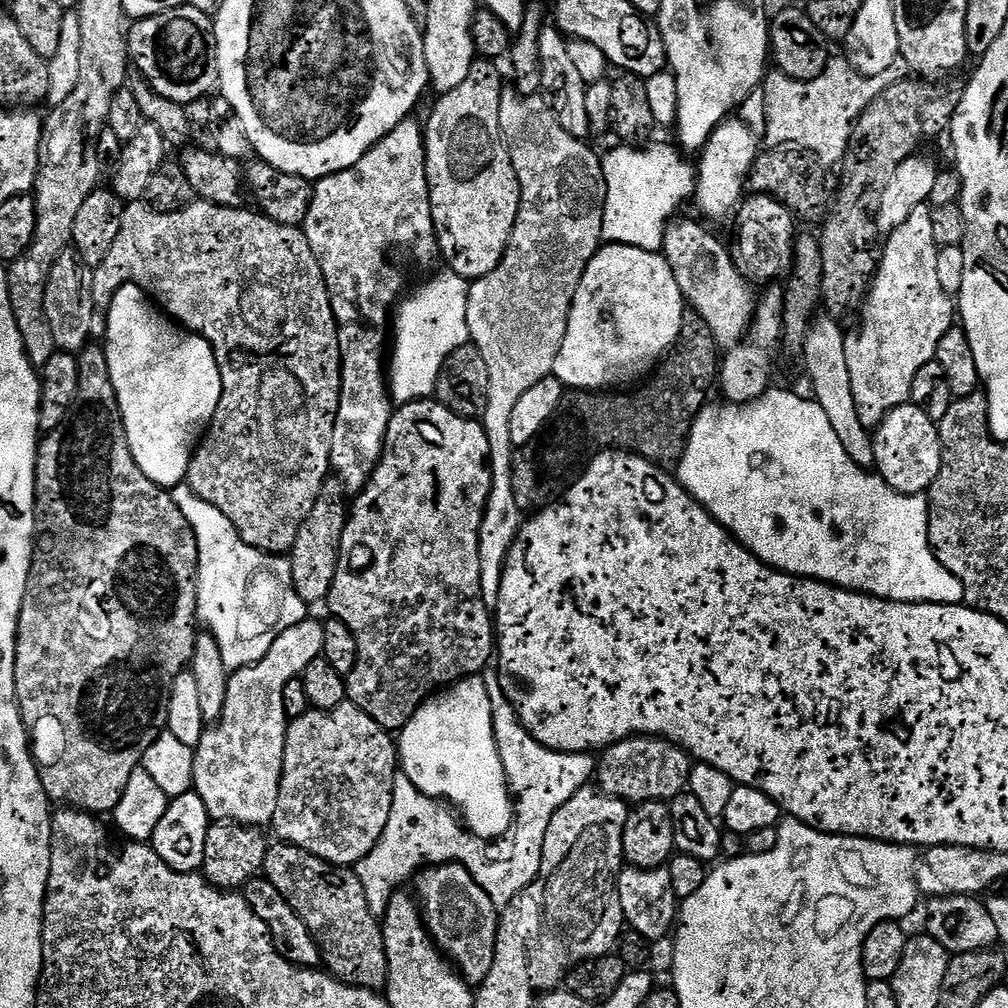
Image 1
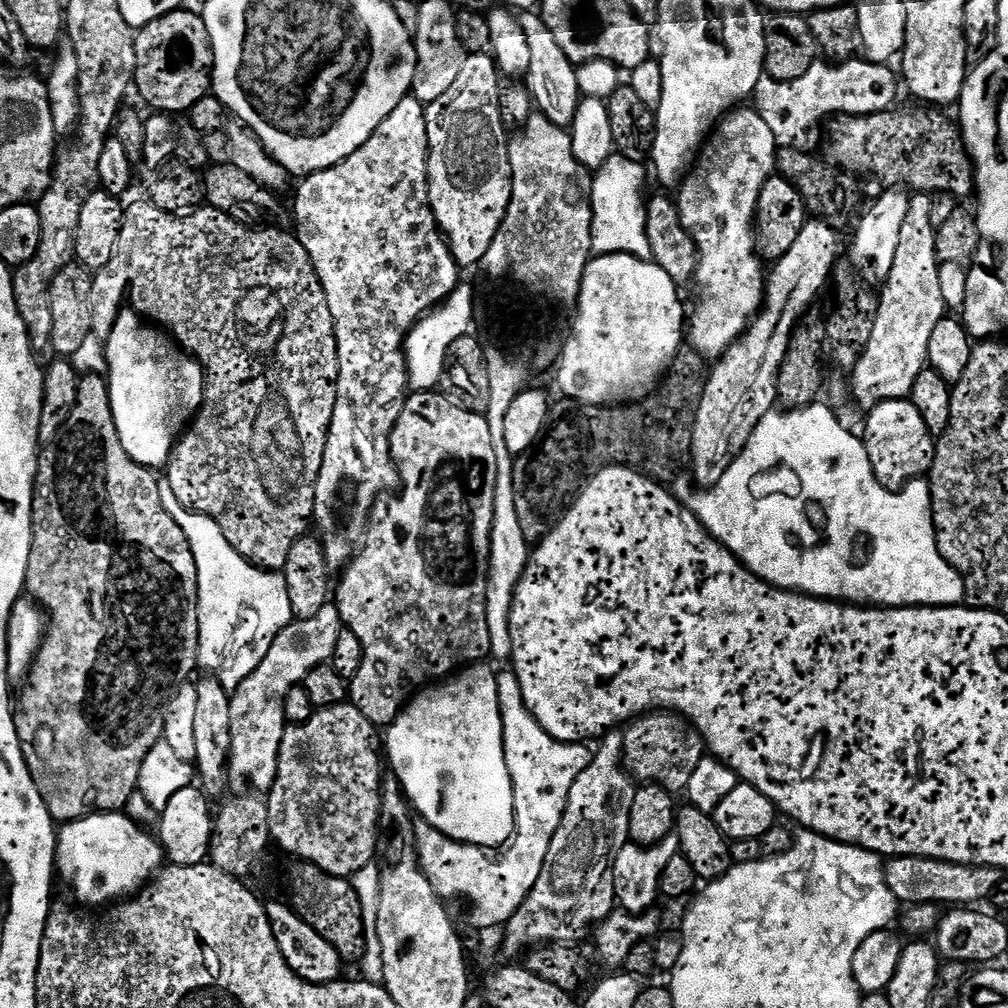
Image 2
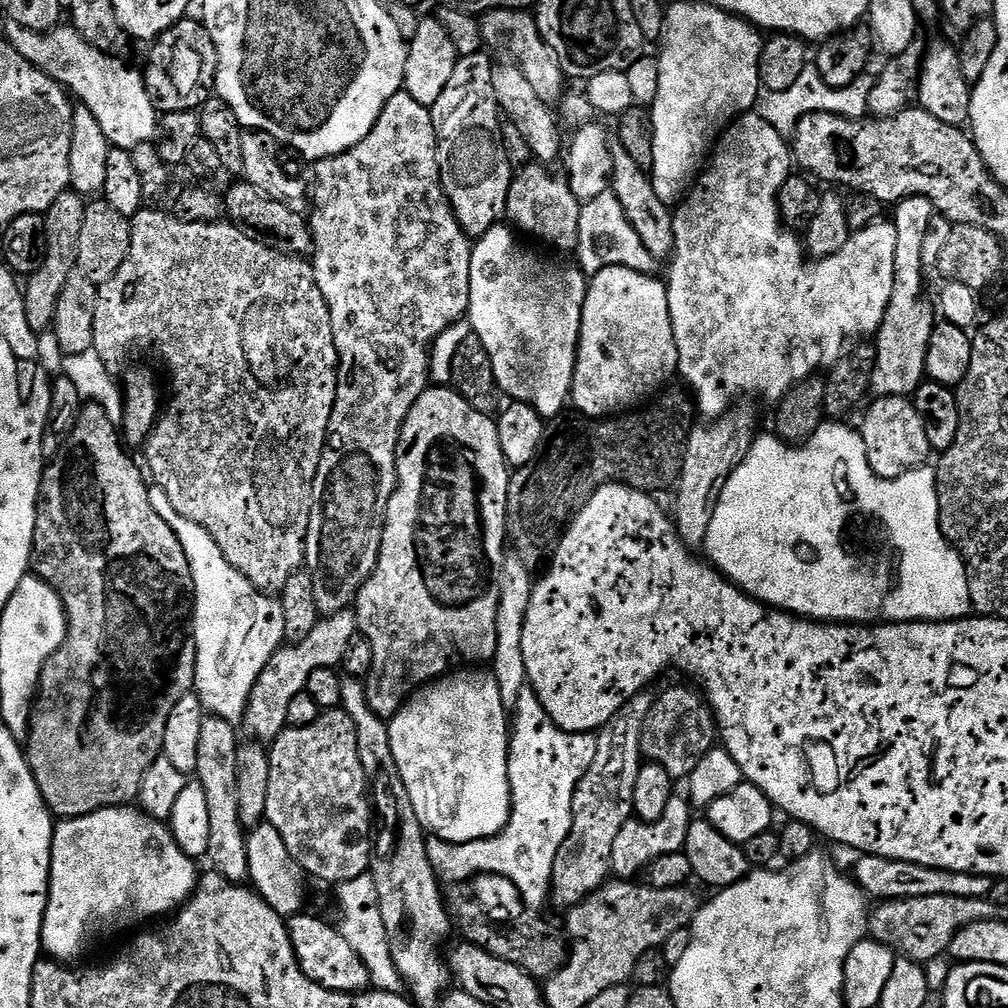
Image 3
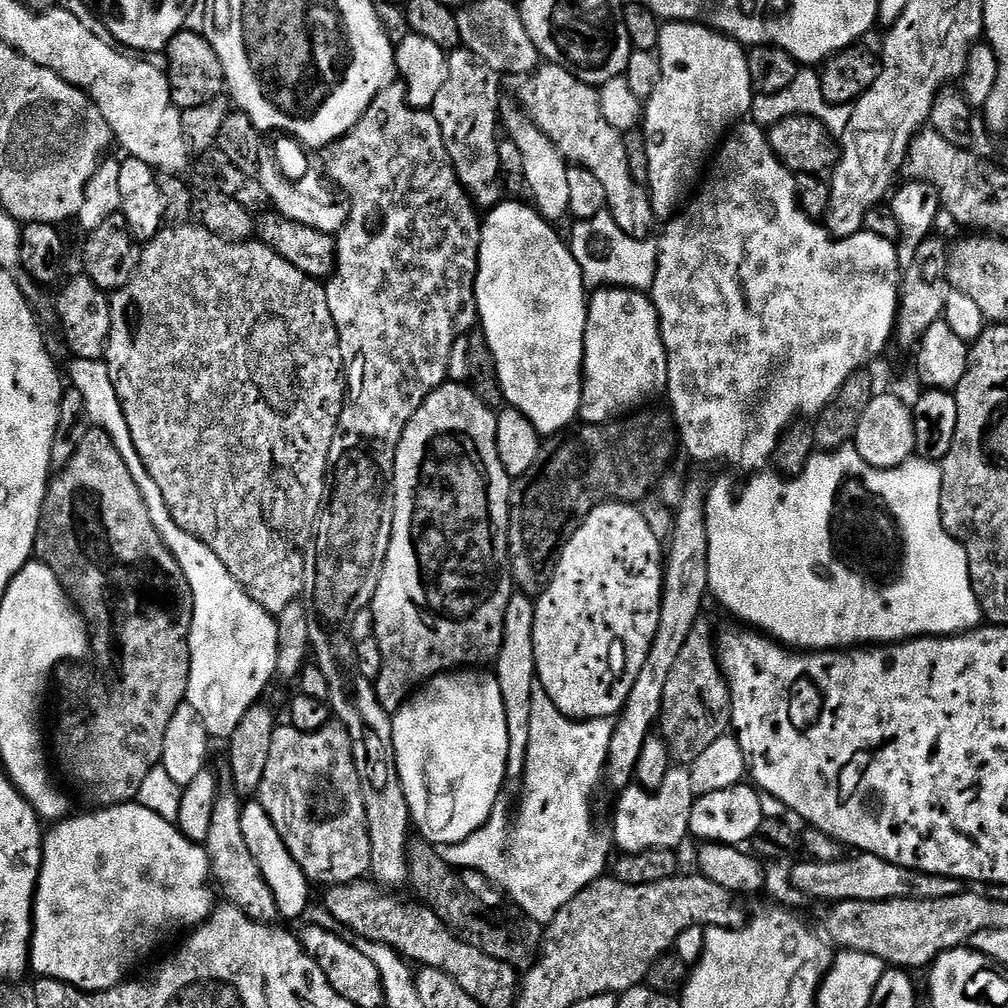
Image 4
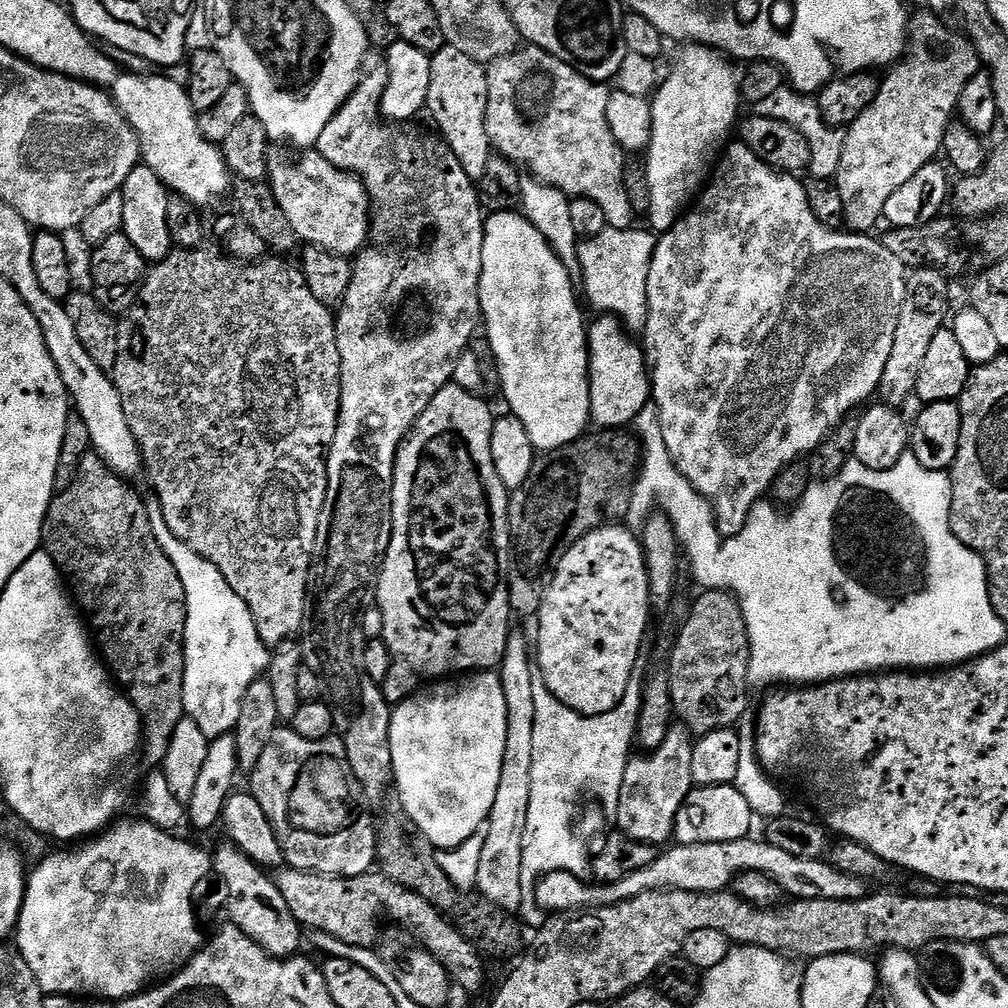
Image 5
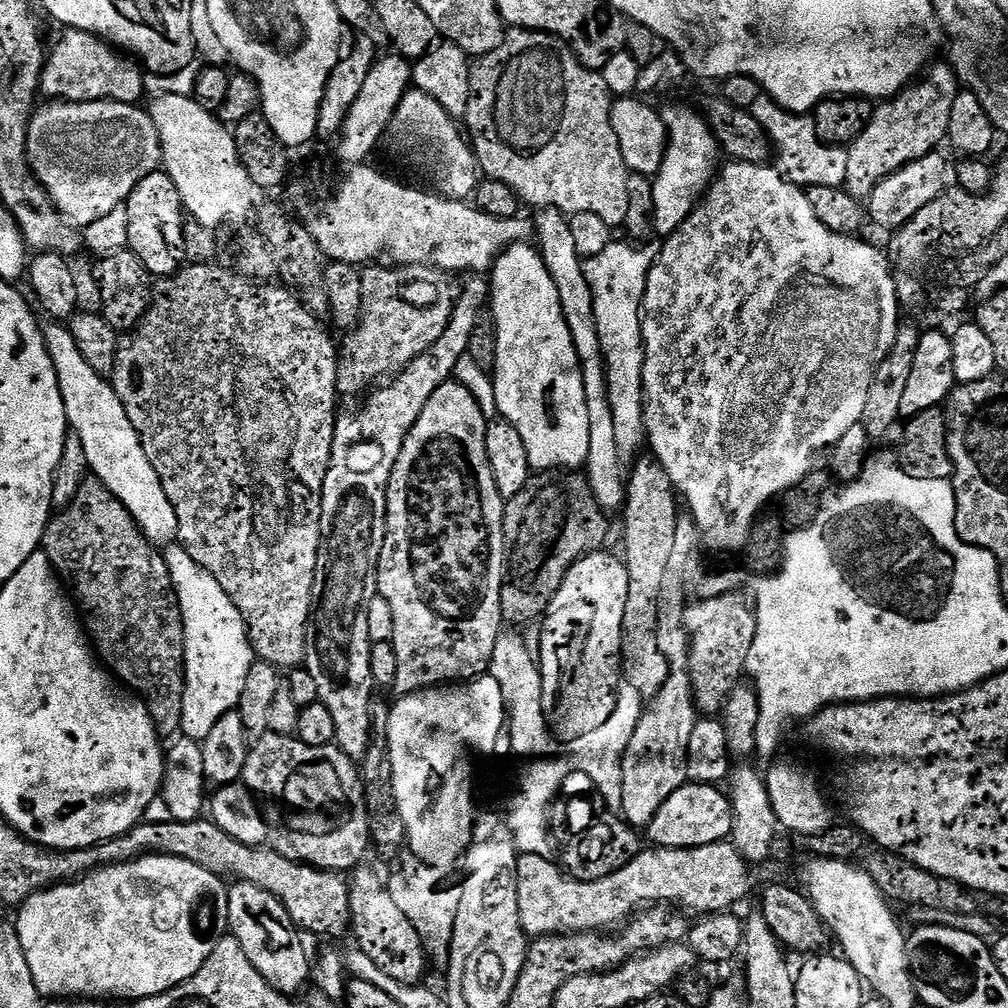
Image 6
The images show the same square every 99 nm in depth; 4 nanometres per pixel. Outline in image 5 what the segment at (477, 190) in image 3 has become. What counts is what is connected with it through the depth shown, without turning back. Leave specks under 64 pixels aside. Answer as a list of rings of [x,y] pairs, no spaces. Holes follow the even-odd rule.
[[[447,46],[431,53],[431,57],[427,111],[432,111],[439,135],[450,146],[454,158],[462,162],[462,170],[466,170],[472,181],[478,182],[486,174],[486,162],[490,162],[494,155],[492,143],[486,134],[487,67],[462,54],[462,50]]]

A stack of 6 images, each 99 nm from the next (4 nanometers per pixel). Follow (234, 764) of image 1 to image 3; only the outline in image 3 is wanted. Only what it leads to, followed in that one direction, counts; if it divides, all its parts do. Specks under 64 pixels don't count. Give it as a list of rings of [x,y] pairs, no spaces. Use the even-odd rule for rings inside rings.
[[[349,610],[333,616],[325,616],[306,634],[306,638],[285,643],[266,662],[262,674],[258,674],[258,682],[254,682],[254,690],[250,690],[248,705],[244,710],[242,728],[249,732],[249,737],[260,742],[271,742],[279,732],[289,727],[286,713],[290,710],[290,702],[294,694],[304,691],[310,674],[316,668],[336,668],[343,665],[346,646],[350,646],[350,638],[358,634],[356,613]]]

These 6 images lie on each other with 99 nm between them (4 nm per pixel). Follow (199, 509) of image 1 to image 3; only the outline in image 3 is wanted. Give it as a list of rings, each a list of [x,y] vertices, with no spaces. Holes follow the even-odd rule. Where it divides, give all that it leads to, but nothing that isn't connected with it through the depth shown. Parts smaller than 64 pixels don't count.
[[[155,486],[149,487],[150,506],[154,506],[154,514],[159,514],[162,522],[178,534],[178,542],[182,542],[182,550],[186,550],[186,558],[190,562],[192,585],[196,591],[194,611],[192,614],[192,636],[196,640],[196,683],[195,695],[199,696],[205,709],[215,714],[219,719],[229,720],[231,724],[239,725],[244,719],[244,710],[248,705],[250,690],[254,690],[254,682],[258,682],[258,674],[270,662],[270,658],[285,643],[284,631],[286,618],[282,614],[282,606],[275,595],[260,592],[248,581],[218,550],[218,542],[210,538],[210,534],[198,522],[190,522],[190,518],[182,518],[178,510],[170,503],[166,490]]]

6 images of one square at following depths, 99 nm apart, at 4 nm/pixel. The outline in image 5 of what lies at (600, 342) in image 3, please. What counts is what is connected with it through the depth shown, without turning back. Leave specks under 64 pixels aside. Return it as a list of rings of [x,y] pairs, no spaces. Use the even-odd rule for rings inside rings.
[[[601,315],[600,320],[591,321],[588,328],[588,385],[590,386],[590,410],[588,411],[591,423],[600,430],[624,430],[635,421],[642,409],[649,407],[652,395],[652,381],[647,363],[644,359],[644,350],[636,344],[623,324],[614,316]]]

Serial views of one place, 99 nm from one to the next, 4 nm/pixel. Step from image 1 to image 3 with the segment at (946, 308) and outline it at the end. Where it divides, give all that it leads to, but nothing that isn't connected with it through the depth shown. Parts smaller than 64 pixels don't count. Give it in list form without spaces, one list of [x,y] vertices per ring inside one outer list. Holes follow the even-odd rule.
[[[915,196],[901,200],[895,205],[894,212],[896,212],[894,223],[898,234],[898,250],[894,254],[894,290],[882,326],[874,337],[876,365],[872,375],[871,391],[877,397],[908,398],[925,383],[926,354],[932,330],[938,323],[933,301],[931,304],[924,297],[926,269],[922,258],[922,241],[926,239],[926,226],[930,226],[934,209],[926,198]]]

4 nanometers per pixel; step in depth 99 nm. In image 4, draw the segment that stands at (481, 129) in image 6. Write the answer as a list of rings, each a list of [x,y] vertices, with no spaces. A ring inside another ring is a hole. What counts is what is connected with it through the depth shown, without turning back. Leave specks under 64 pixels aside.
[[[547,62],[541,63],[521,84],[524,85],[520,88],[518,103],[528,117],[540,127],[542,134],[550,138],[550,142],[554,142],[569,165],[584,168],[606,186],[607,211],[611,212],[614,222],[618,222],[630,238],[648,240],[652,227],[658,224],[652,198],[647,187],[630,174],[624,136],[606,122],[599,91],[593,85],[574,78],[574,74],[562,70],[557,64]]]

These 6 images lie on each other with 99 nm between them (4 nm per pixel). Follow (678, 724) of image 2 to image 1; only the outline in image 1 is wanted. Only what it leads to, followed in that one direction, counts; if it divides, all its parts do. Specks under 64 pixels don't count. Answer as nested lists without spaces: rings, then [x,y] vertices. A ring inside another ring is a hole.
[[[633,736],[619,740],[599,753],[594,773],[595,783],[608,796],[623,800],[629,806],[651,800],[673,800],[688,787],[688,775],[693,759],[684,749],[654,736]]]

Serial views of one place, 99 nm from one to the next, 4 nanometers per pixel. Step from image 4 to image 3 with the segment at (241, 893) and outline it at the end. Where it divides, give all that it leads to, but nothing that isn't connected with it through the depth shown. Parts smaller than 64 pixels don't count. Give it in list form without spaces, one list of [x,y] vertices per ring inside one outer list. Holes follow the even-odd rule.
[[[206,718],[198,737],[198,766],[194,779],[206,790],[206,807],[210,814],[210,846],[207,863],[231,884],[244,884],[248,880],[248,842],[246,829],[238,814],[238,750],[242,743],[236,737],[237,725],[229,720]]]

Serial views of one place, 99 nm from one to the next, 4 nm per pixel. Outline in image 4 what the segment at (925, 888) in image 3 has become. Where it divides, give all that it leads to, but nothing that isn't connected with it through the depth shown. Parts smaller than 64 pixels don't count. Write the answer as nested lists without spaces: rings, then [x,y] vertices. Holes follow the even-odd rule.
[[[852,854],[834,862],[805,859],[803,863],[796,864],[792,868],[793,886],[804,896],[813,896],[816,900],[828,900],[827,902],[933,900],[934,898],[950,898],[962,891],[961,881],[955,880],[953,876],[935,876],[929,872],[919,872],[867,854]]]

